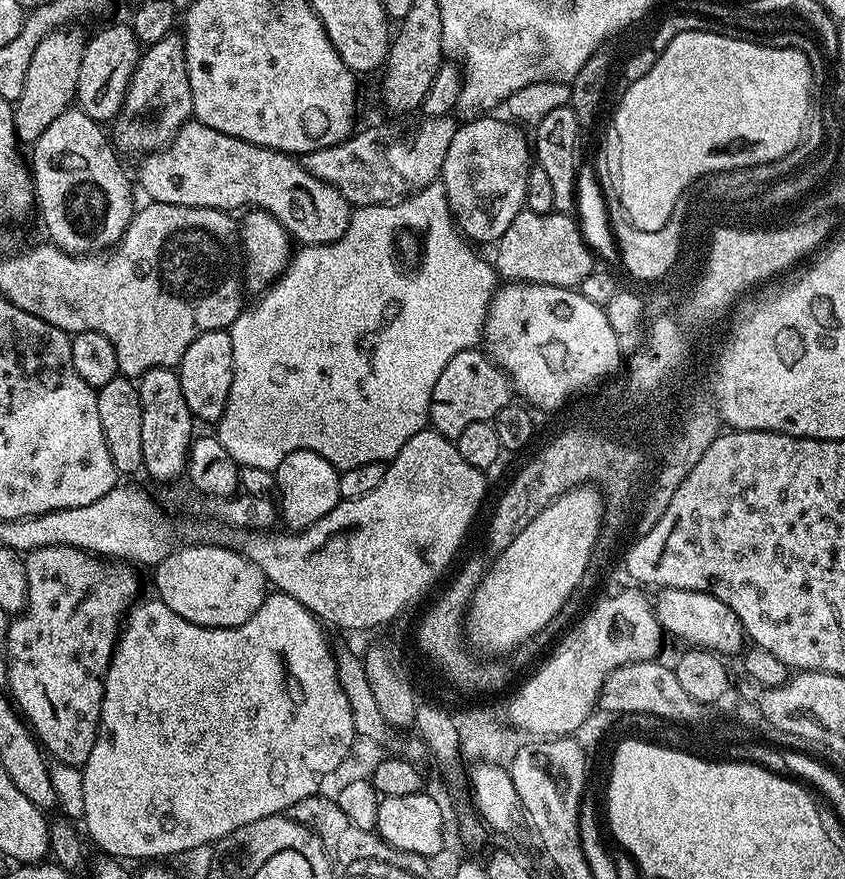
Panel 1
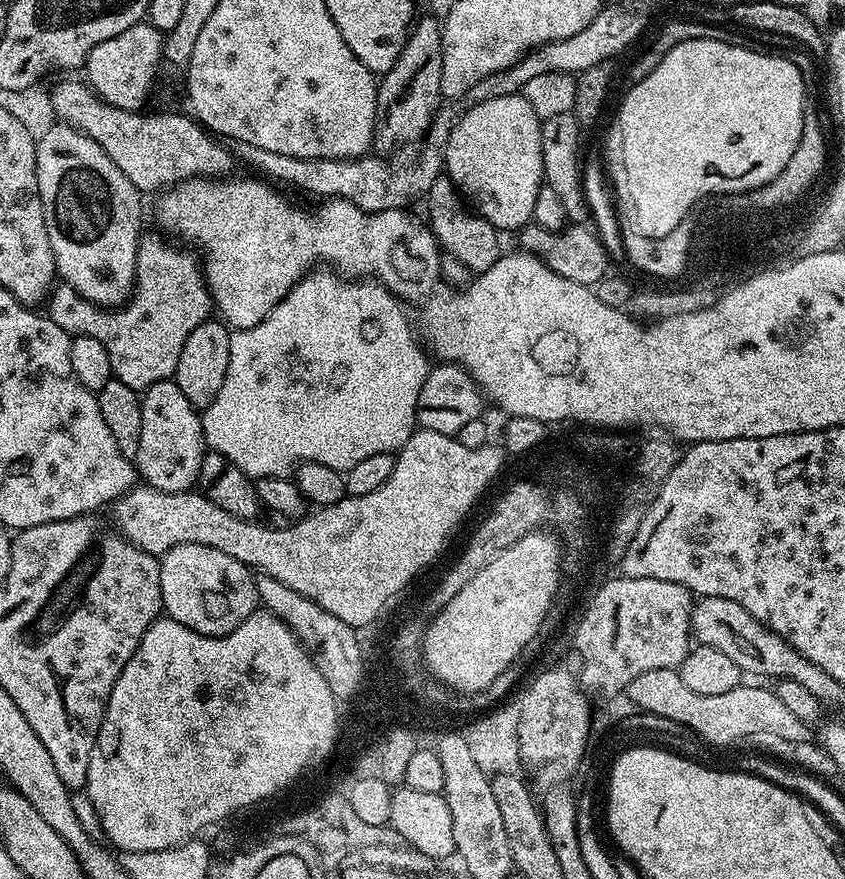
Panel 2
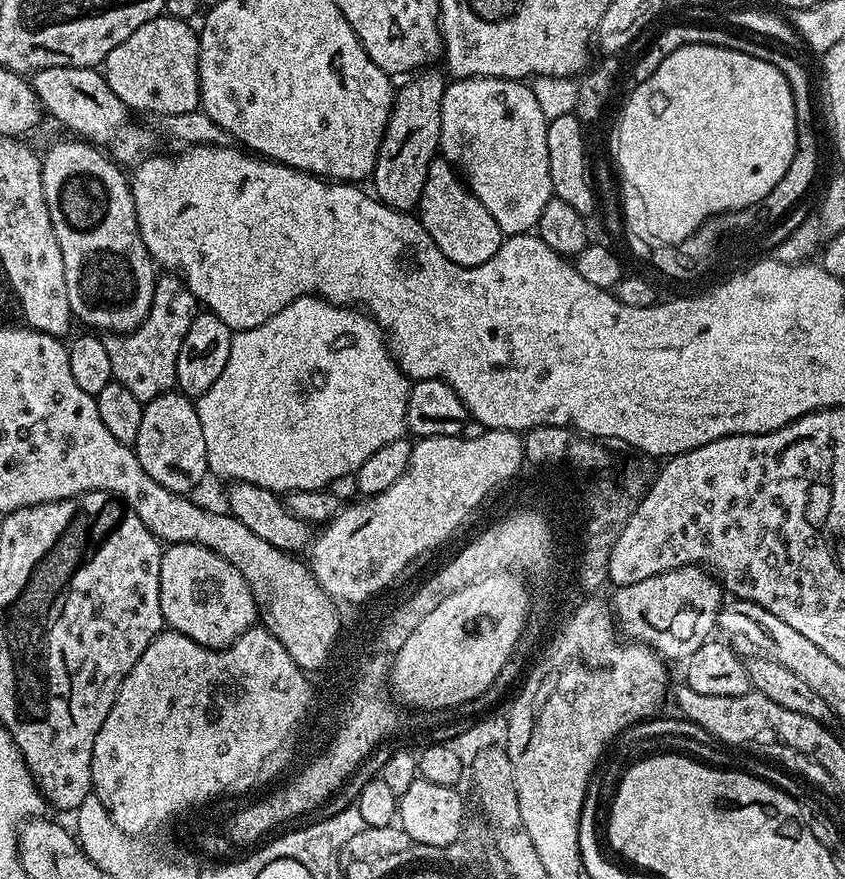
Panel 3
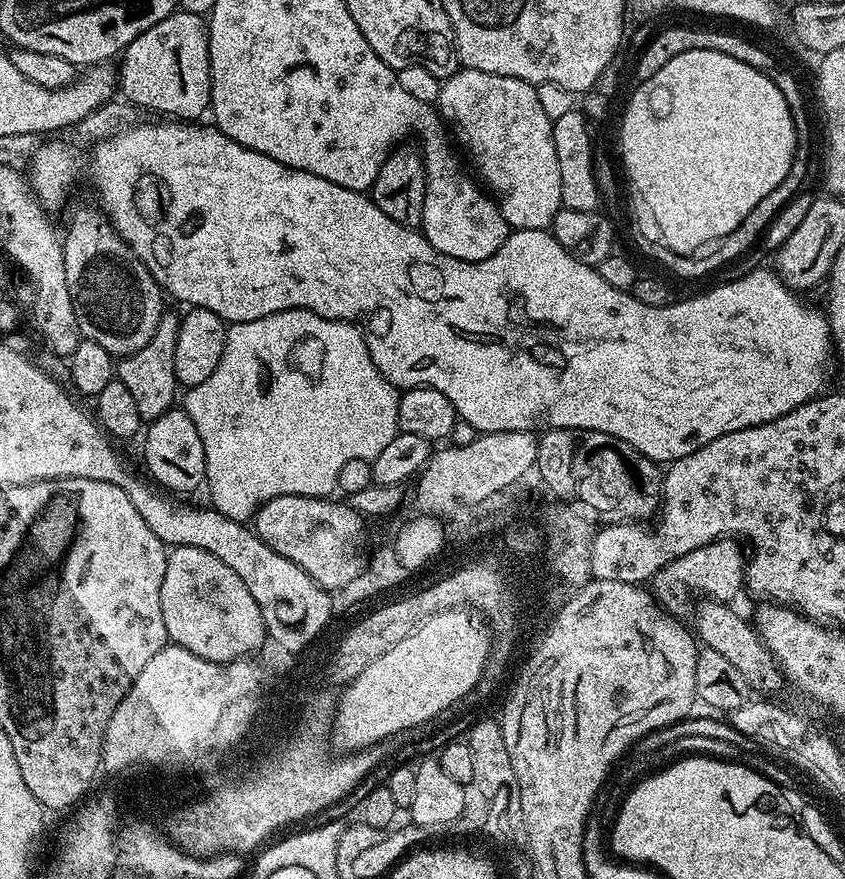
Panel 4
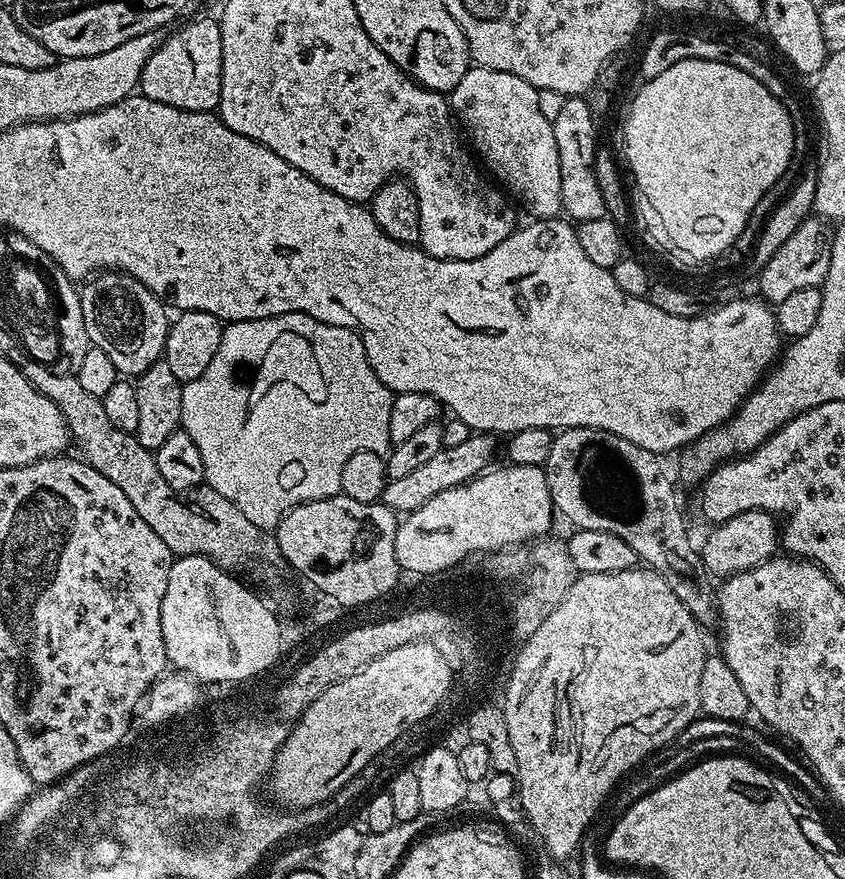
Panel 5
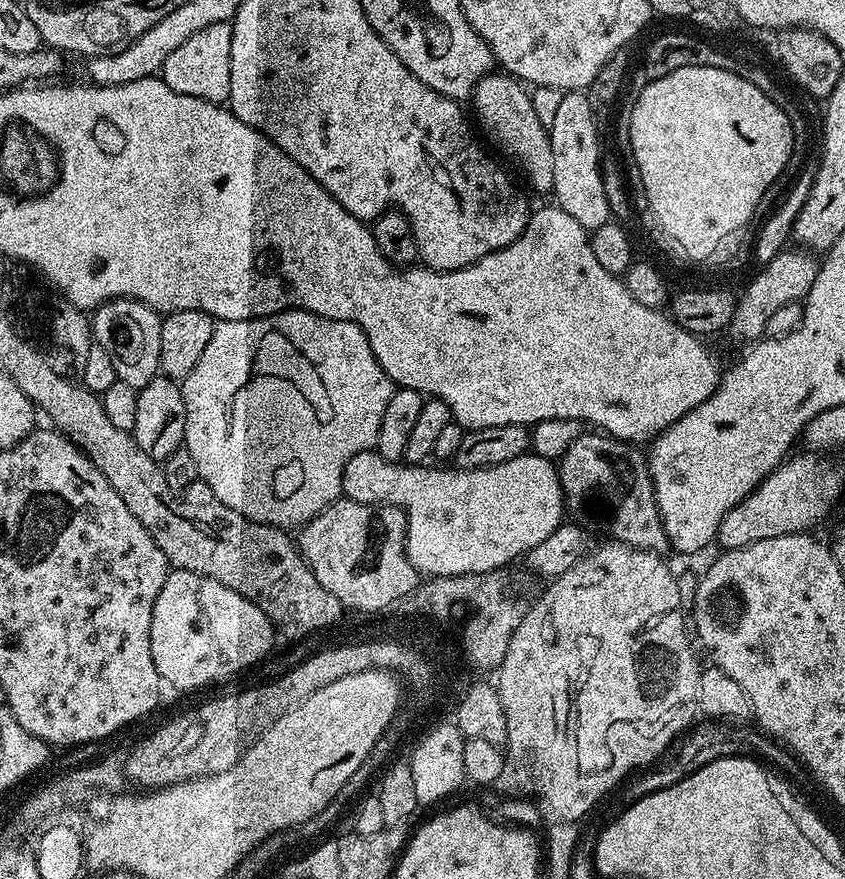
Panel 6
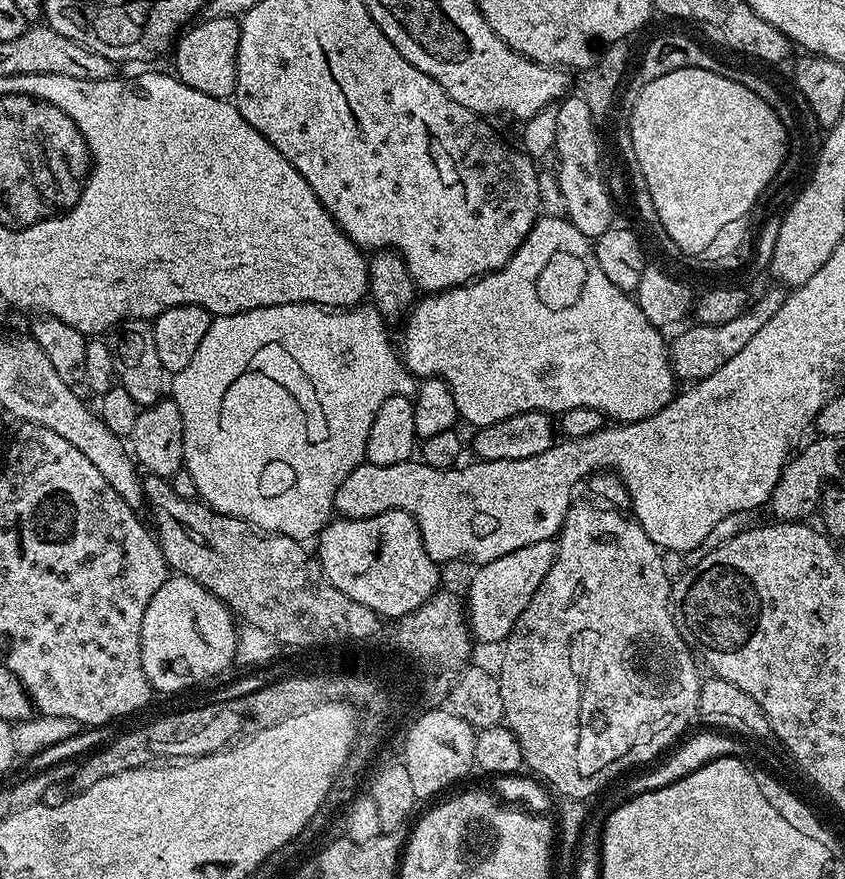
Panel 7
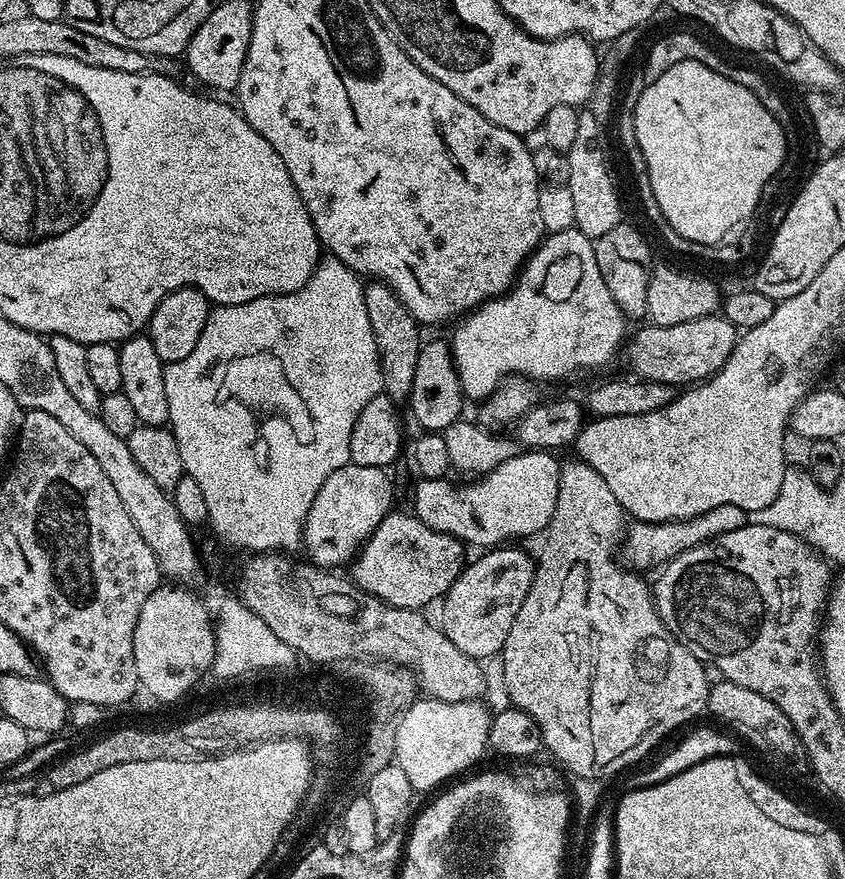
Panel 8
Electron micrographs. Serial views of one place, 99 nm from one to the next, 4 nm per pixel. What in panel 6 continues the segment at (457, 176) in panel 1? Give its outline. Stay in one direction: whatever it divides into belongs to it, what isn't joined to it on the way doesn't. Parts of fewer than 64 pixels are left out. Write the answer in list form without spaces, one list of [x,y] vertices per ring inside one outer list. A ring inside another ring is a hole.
[[[489,74],[476,84],[470,105],[476,111],[480,124],[492,135],[492,140],[524,171],[524,176],[545,194],[551,193],[554,182],[554,154],[550,154],[548,129],[538,122],[529,89],[521,81],[507,75]]]

